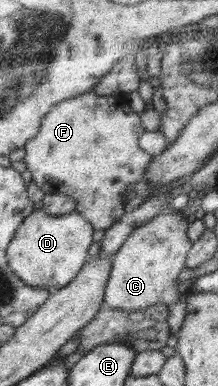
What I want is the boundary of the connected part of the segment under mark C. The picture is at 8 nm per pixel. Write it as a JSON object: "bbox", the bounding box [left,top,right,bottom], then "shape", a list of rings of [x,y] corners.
{"bbox":[104,203,192,312],"shape":[[[167,203],[147,224],[133,229],[131,236],[115,254],[104,292],[104,307],[135,312],[153,304],[171,306],[179,301],[183,286],[176,280],[185,270],[186,257],[192,246],[187,237],[192,218],[182,211],[176,212]]]}

